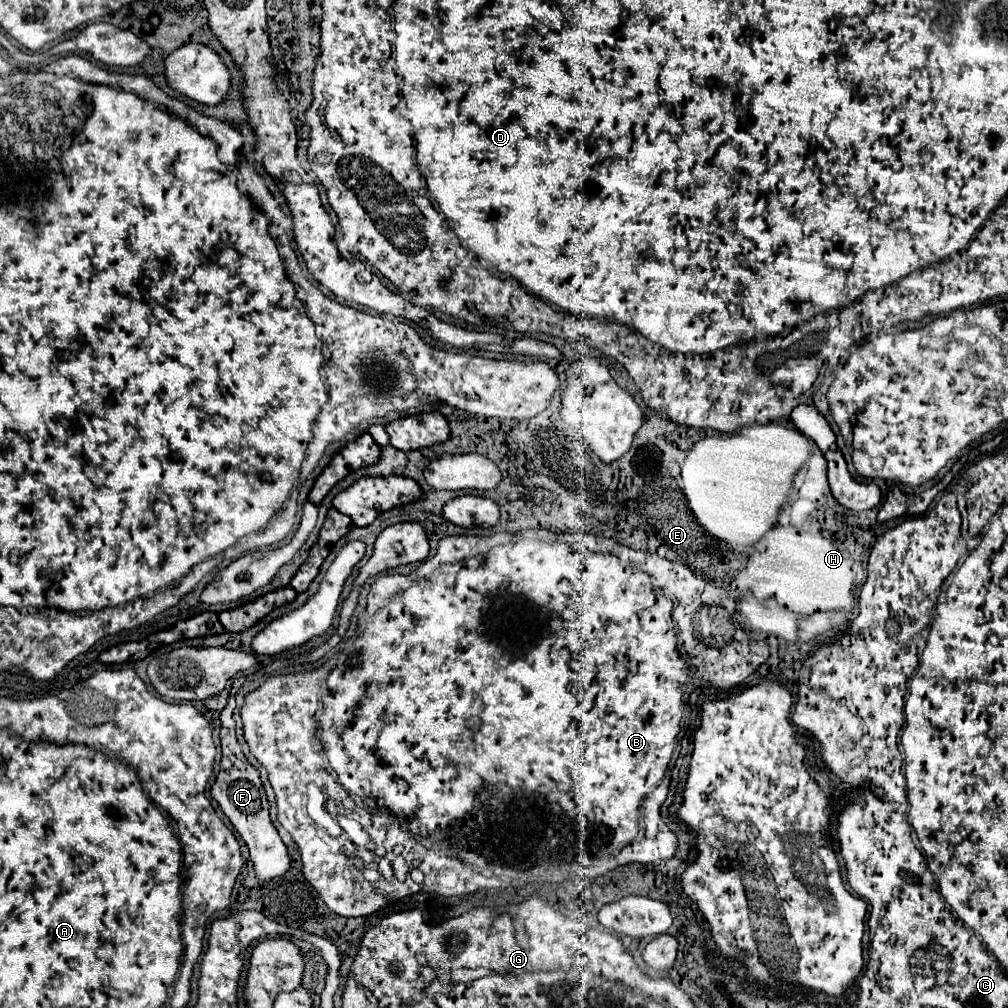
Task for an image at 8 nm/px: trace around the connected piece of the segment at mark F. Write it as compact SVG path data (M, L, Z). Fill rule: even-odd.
M229 696L227 706L221 712L221 770L215 778L215 784L211 786L211 796L213 800L221 806L233 828L239 832L241 840L249 846L251 860L257 872L259 880L269 880L277 878L283 872L287 872L291 858L287 856L287 848L281 842L275 826L269 820L269 802L259 778L259 770L249 764L245 758L237 736L235 736L235 720L233 720L233 710L235 710L235 696Z

